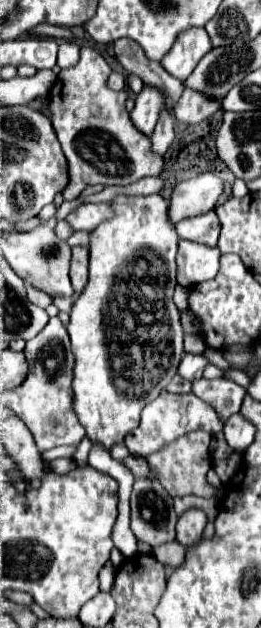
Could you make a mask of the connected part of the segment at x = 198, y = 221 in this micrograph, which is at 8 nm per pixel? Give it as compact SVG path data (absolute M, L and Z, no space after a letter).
M207 211L203 215L187 217L185 221L179 221L175 229L181 239L203 243L207 247L217 247L221 225L219 225L219 217L213 211Z

